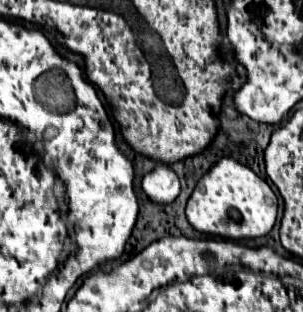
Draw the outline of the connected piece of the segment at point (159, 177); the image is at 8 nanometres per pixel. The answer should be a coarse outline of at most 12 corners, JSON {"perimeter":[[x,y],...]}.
{"perimeter":[[159,164],[143,178],[143,192],[155,204],[179,194],[177,174]]}

